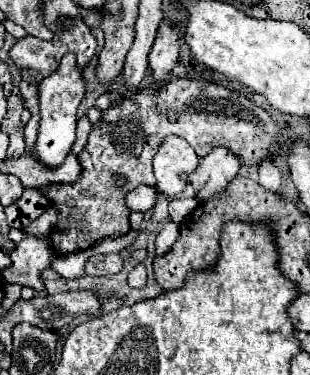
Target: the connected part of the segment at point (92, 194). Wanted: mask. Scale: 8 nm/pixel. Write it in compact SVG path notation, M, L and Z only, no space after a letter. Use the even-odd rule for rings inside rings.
M178 78L164 84L164 88L156 88L152 84L102 114L102 122L92 128L88 142L80 152L82 176L78 182L54 184L48 188L48 198L58 208L56 230L50 234L52 248L60 254L70 254L86 250L112 234L128 233L130 210L124 204L124 192L130 192L132 186L136 188L140 184L156 186L152 158L170 134L190 142L200 158L212 150L210 142L218 146L216 138L224 138L224 148L232 150L244 166L258 166L264 158L274 158L282 148L286 148L284 136L272 116L246 96L204 80ZM168 110L176 112L176 122L168 120ZM112 174L124 174L128 184L124 188L114 188Z

